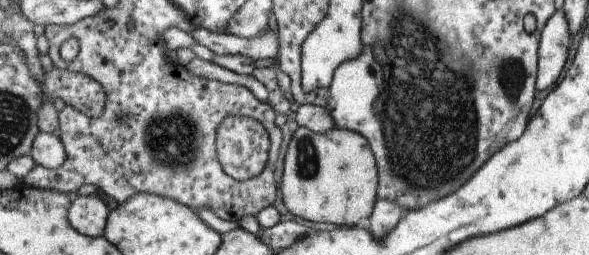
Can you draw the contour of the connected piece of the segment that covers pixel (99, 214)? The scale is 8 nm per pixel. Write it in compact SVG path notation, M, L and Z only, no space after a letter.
M94 194L76 196L67 208L69 226L85 237L101 237L107 216L107 206Z

